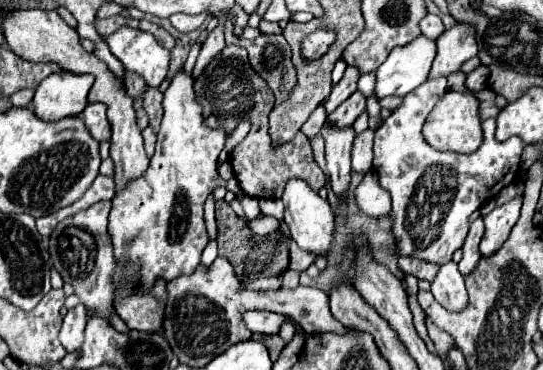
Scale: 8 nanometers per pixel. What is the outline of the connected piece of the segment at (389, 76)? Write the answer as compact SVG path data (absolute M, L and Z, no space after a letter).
M419 35L403 47L395 47L377 69L377 99L387 95L407 95L427 81L435 59L435 41Z

